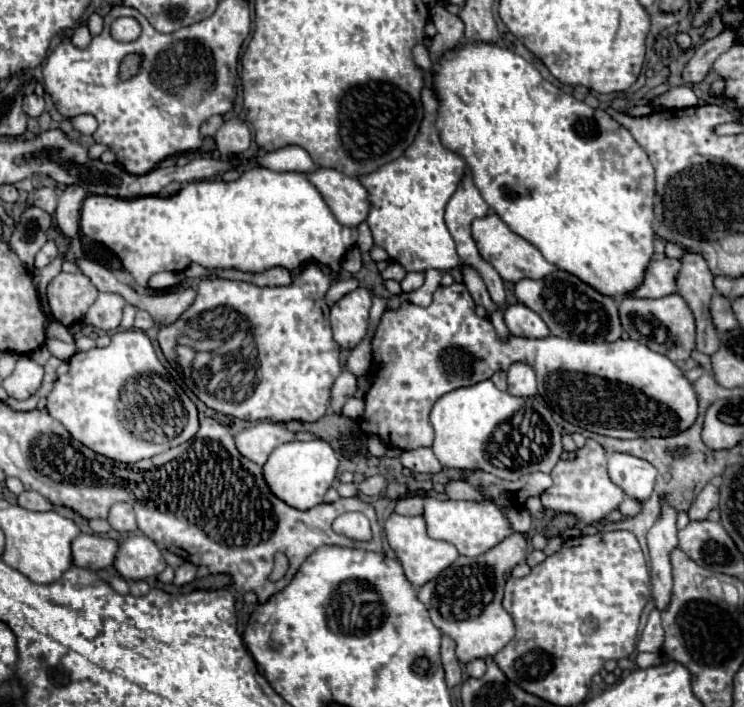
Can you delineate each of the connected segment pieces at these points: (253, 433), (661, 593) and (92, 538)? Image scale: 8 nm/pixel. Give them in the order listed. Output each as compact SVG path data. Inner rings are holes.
M272 421L254 423L252 427L246 427L234 435L236 449L240 451L240 455L244 455L246 459L250 459L258 465L266 463L266 459L274 447L288 443L292 439L294 439L294 433L290 433L286 429L286 425L272 423Z
M662 507L660 519L648 533L648 549L650 549L650 575L652 575L652 597L656 607L662 611L670 603L672 591L672 565L670 553L678 547L678 531L676 531L676 511L670 507Z
M80 533L72 541L72 563L82 569L106 569L114 563L114 555L118 551L118 541L106 539L100 535Z

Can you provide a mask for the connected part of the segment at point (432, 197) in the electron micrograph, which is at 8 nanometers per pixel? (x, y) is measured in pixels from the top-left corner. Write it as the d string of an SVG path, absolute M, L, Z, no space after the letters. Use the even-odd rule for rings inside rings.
M428 87L422 89L422 105L424 119L414 143L400 159L386 163L368 177L360 177L360 183L370 195L366 223L370 225L374 243L386 249L390 259L400 263L406 271L424 271L430 281L426 287L436 287L444 271L460 265L454 241L444 225L444 207L462 179L466 161L442 145L436 127L438 101Z

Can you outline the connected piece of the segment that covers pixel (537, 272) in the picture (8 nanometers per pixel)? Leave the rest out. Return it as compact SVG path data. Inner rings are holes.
M486 215L486 217L480 217L480 219L472 221L472 239L476 241L476 247L478 247L480 255L482 255L482 259L488 261L504 281L516 283L516 281L520 281L524 277L542 279L542 277L550 275L556 269L552 263L548 263L542 257L542 253L534 245L530 245L520 235L512 233L508 229L508 225L498 215Z

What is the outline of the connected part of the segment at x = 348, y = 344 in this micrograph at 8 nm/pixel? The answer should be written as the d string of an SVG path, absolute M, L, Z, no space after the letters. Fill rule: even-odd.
M358 287L334 303L330 311L330 327L336 343L342 349L354 349L368 331L372 295L368 289Z

